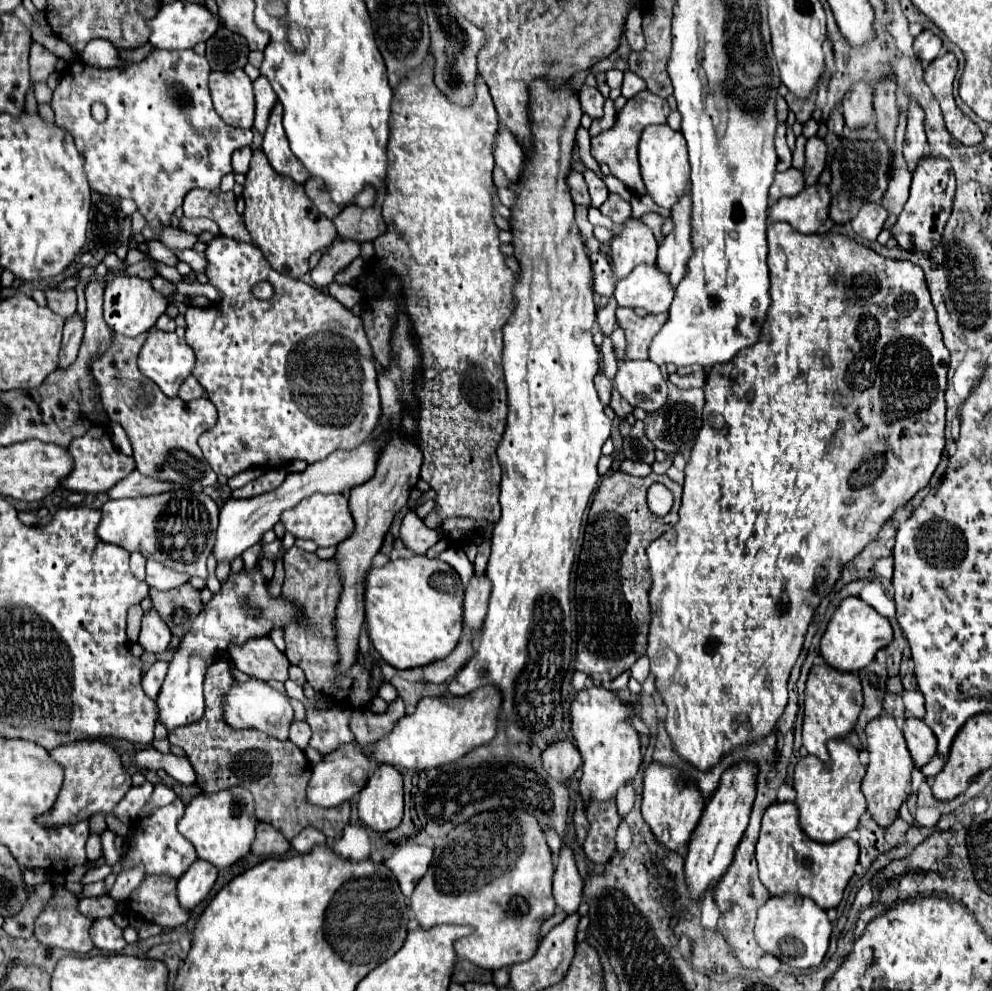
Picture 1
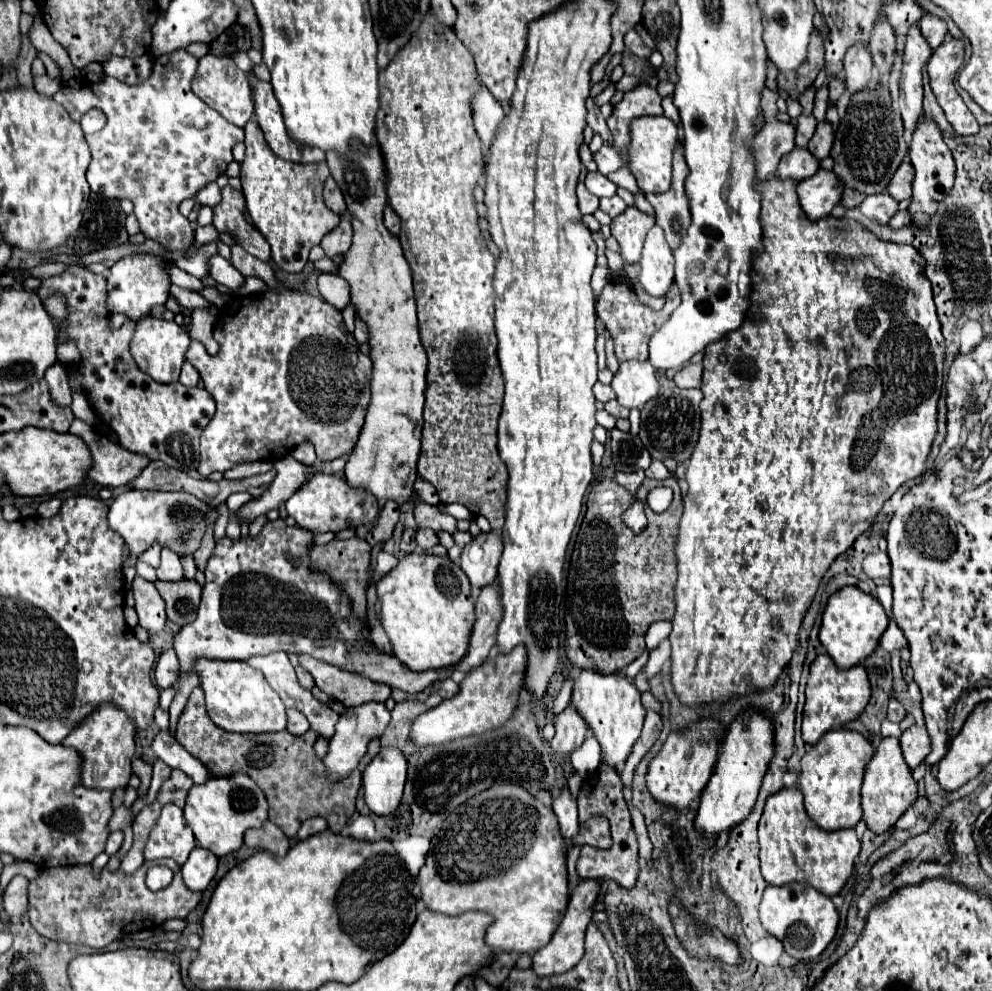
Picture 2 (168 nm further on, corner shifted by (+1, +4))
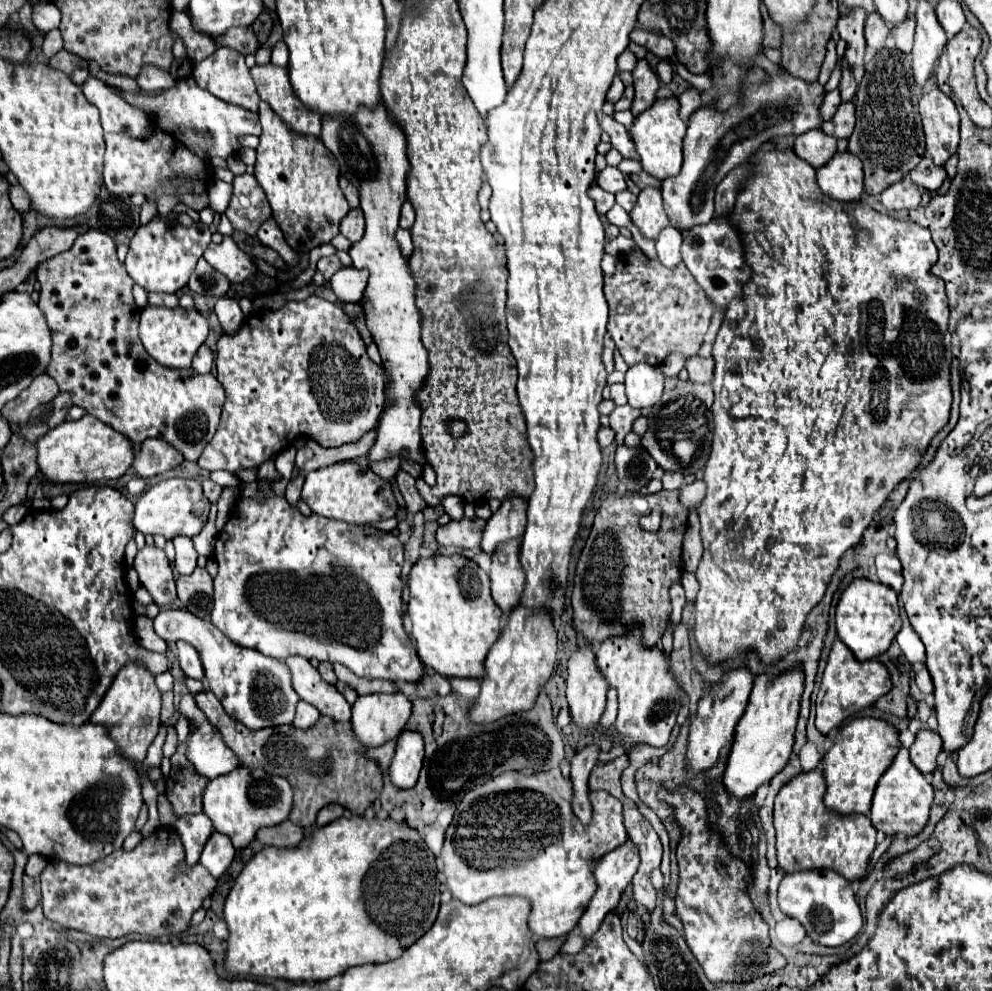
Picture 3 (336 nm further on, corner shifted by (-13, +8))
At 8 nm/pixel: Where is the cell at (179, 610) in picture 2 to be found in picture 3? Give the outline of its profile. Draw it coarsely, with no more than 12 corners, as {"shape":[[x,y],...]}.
{"shape":[[196,567],[176,579],[182,607],[208,621],[212,577]]}

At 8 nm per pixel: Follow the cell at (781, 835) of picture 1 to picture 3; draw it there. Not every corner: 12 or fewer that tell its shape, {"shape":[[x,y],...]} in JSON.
{"shape":[[818,769],[774,801],[786,873],[866,875],[876,847],[868,815],[824,807]]}

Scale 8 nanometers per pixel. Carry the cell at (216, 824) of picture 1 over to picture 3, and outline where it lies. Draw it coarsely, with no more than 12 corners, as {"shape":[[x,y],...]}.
{"shape":[[264,769],[212,779],[202,801],[236,849],[288,819],[292,789]]}

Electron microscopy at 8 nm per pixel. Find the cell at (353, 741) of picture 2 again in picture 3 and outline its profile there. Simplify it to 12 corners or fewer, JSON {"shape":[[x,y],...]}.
{"shape":[[402,693],[358,697],[352,729],[364,747],[396,739],[410,717]]}

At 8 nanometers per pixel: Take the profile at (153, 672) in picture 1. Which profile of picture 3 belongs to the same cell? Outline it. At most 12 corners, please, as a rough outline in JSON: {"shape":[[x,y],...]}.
{"shape":[[178,641],[178,661],[184,675],[202,679],[198,653],[186,641]]}

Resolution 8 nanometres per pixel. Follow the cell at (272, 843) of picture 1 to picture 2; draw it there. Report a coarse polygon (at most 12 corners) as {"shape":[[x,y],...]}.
{"shape":[[272,821],[248,829],[244,845],[280,857],[290,849],[288,837]]}

